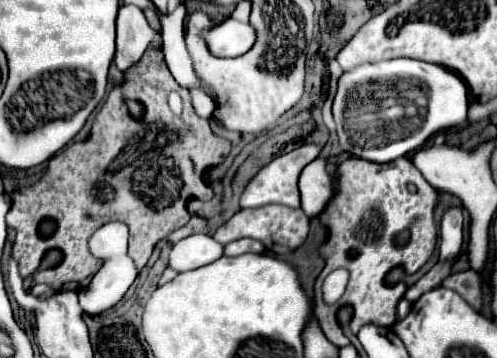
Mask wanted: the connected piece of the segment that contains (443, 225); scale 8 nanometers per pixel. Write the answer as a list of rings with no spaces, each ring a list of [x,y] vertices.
[[[448,207],[440,221],[440,259],[452,259],[462,251],[462,209]]]

